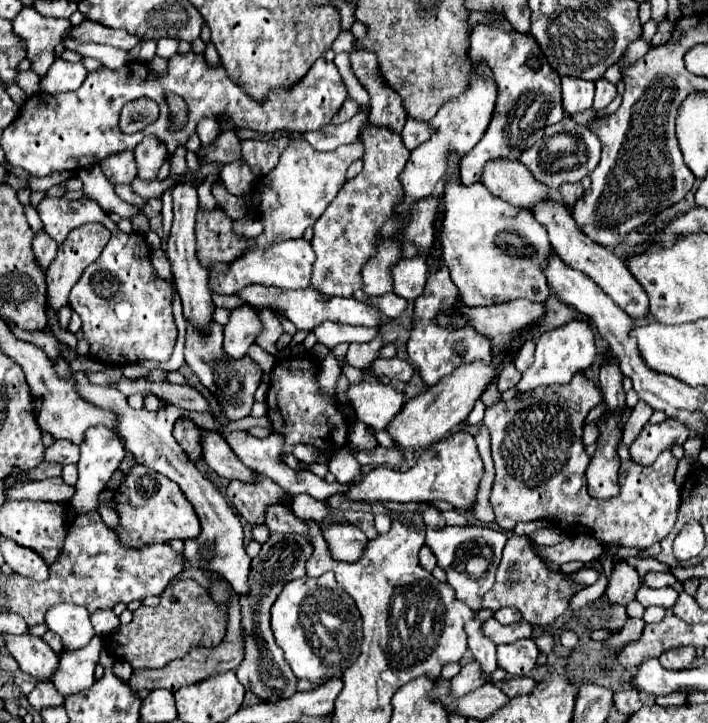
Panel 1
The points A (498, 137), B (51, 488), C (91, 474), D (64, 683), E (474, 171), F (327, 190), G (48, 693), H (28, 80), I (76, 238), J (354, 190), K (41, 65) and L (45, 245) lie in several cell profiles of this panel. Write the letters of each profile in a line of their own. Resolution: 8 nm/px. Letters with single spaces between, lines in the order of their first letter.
A E
B
C
D
F
G
H
I
J
K
L

